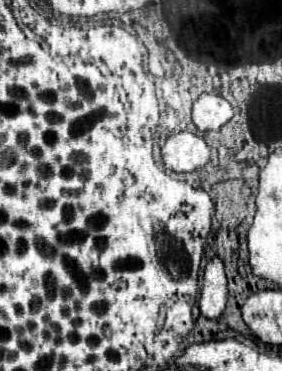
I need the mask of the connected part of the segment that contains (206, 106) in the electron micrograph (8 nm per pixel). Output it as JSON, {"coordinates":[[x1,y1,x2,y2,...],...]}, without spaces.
{"coordinates":[[202,93,192,107,192,121,200,131,218,131,232,115,232,105,216,93]]}

